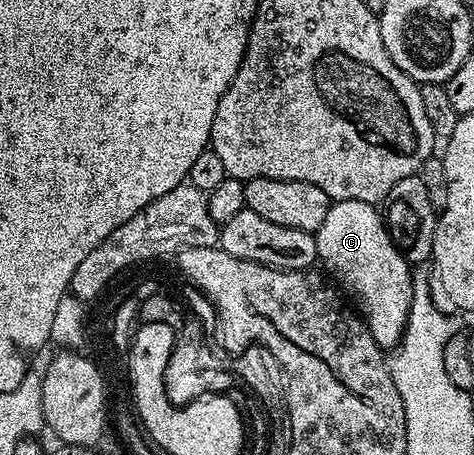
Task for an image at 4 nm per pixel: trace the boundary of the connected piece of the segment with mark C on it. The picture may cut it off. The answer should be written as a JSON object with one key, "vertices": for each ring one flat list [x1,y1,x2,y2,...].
{"vertices":[[335,200,331,203,328,214,324,218,324,226,318,228,316,235,319,261,323,265,326,263,334,271,333,279,340,285,341,291,351,301,354,299,358,303,357,311,364,317,366,329,372,334,372,338,377,342,379,348,393,349,401,341,402,331,406,329,406,319,410,313,410,303,412,302,414,277,410,261,403,256,397,244,390,237,389,230,386,229,383,213,368,202]]}

